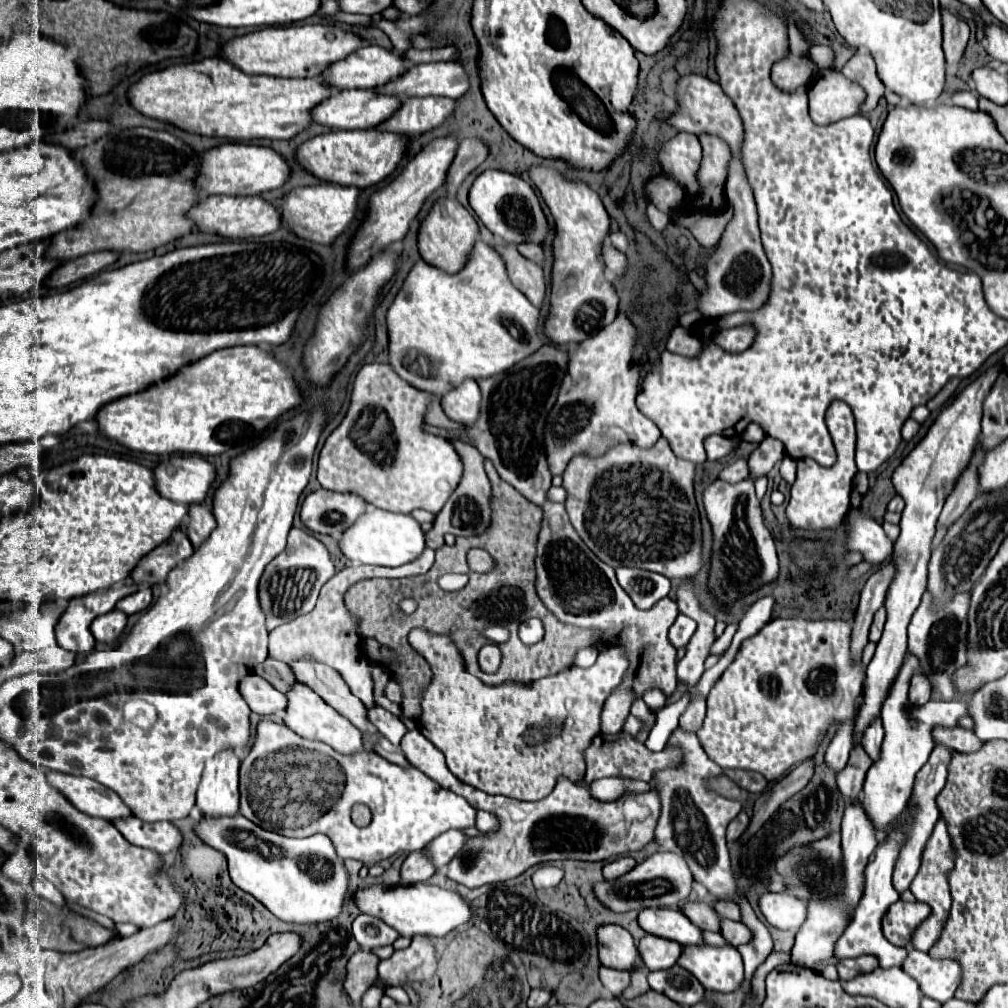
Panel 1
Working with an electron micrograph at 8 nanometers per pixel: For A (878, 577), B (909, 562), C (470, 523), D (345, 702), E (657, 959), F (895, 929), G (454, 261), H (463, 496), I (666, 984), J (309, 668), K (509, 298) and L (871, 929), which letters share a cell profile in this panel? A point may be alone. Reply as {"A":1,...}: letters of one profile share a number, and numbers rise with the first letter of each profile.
{"A":1,"B":2,"C":3,"D":4,"E":5,"F":6,"G":7,"H":3,"I":8,"J":4,"K":9,"L":10}

